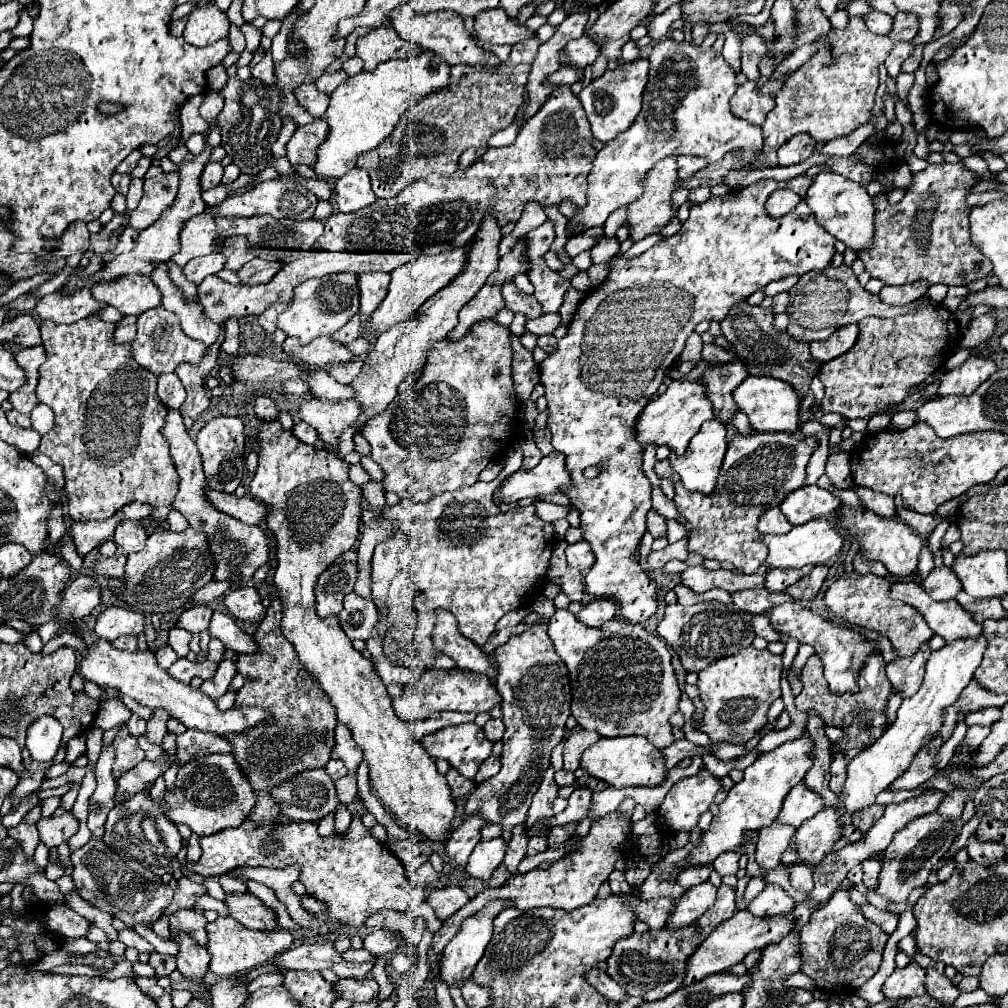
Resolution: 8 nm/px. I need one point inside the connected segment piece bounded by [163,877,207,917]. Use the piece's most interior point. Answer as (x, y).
(187, 893)

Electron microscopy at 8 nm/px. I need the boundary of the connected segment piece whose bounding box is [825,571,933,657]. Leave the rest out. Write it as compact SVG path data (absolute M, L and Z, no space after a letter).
M857 571L851 575L841 575L825 593L825 607L839 619L843 619L849 627L863 627L869 631L877 631L887 637L899 657L913 655L921 643L929 641L933 631L925 625L921 613L901 601L893 601L889 597L891 583L877 575L859 575Z

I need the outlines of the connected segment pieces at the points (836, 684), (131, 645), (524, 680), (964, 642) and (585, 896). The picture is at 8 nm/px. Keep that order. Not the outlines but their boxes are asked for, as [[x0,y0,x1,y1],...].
[[765,603,879,693],[113,635,137,651],[465,625,571,827],[839,635,987,815],[433,813,629,953]]

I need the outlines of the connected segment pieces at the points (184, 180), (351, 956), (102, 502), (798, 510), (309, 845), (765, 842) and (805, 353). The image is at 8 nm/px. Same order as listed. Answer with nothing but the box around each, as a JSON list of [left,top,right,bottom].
[[63,145,213,291],[343,949,377,963],[37,317,179,527],[781,485,841,525],[187,815,411,927],[755,821,795,871],[721,303,821,425]]

